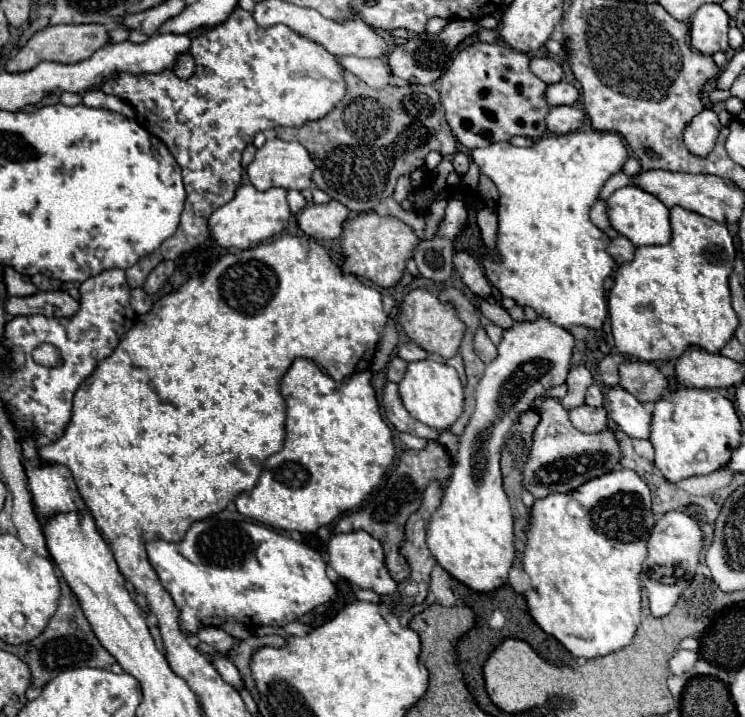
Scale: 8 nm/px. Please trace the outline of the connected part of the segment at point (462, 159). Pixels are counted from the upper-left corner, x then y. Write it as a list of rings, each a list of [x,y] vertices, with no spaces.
[[[456,153],[454,159],[452,159],[452,165],[454,165],[454,171],[456,171],[460,177],[464,177],[464,173],[466,173],[468,167],[470,167],[470,157],[468,157],[466,153]]]

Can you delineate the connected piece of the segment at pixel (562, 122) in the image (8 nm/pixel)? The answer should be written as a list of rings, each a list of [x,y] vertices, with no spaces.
[[[574,105],[552,107],[550,113],[546,115],[546,129],[556,135],[574,133],[582,127],[582,123],[584,123],[584,113]]]

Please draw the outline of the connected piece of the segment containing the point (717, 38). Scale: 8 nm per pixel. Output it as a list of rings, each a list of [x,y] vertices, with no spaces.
[[[706,3],[692,15],[690,43],[696,51],[714,55],[728,49],[728,13],[716,5]]]

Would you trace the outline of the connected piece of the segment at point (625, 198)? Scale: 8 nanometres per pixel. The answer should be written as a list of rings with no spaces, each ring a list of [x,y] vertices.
[[[630,185],[614,191],[606,201],[606,213],[610,219],[610,227],[614,227],[620,235],[632,241],[632,245],[666,245],[670,241],[670,223],[668,223],[668,207],[660,203],[658,197]]]

